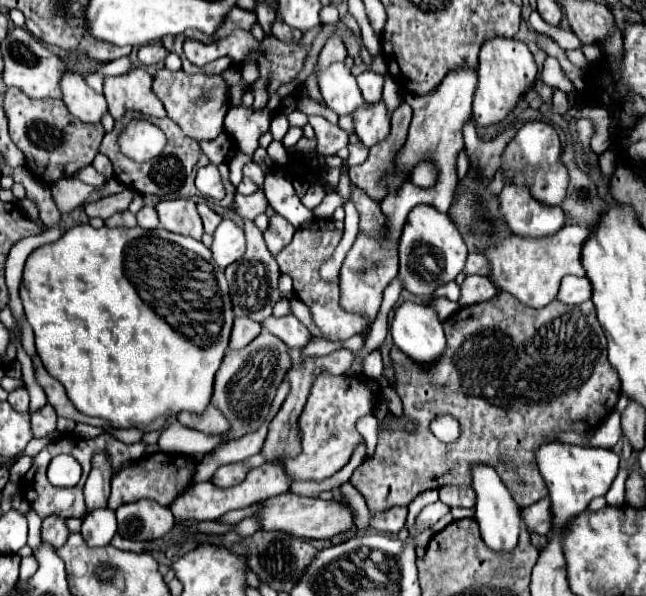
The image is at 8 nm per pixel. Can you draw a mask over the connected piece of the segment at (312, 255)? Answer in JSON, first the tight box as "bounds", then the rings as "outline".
{"bounds":[276,219,366,343],"outline":[[[314,219],[310,223],[310,227],[306,229],[298,229],[294,233],[294,239],[290,241],[290,245],[286,245],[278,255],[276,261],[280,265],[282,273],[290,273],[294,277],[294,291],[298,295],[298,299],[302,299],[310,309],[312,309],[312,317],[314,323],[320,327],[320,331],[324,333],[326,339],[334,341],[334,343],[342,343],[348,337],[362,333],[366,329],[366,317],[364,315],[356,315],[356,313],[348,313],[342,309],[340,305],[340,281],[324,281],[318,273],[320,265],[332,257],[334,249],[338,247],[340,239],[342,239],[344,231],[334,227],[332,219]]]}

